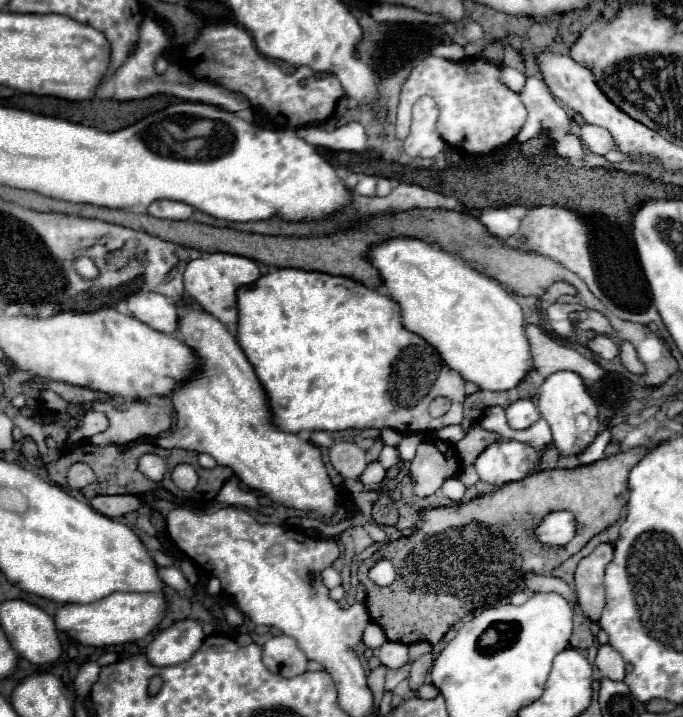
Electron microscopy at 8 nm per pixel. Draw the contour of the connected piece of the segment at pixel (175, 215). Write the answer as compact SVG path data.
M157 200L149 206L149 214L155 218L169 218L169 220L189 220L193 216L195 208L185 202L173 202L173 200Z

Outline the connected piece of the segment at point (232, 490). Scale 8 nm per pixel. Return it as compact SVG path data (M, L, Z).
M233 478L229 480L221 492L217 494L217 500L223 504L233 504L233 506L247 506L247 508L259 508L257 496L253 492L245 492L239 488L239 480Z

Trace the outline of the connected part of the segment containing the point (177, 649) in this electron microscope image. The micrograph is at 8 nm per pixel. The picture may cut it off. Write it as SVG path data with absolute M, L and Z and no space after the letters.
M181 620L161 630L147 646L147 658L155 666L173 666L189 660L203 644L203 628L197 620Z

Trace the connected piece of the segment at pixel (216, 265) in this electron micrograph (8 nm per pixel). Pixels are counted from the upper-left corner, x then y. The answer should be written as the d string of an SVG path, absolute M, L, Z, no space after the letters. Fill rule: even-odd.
M213 252L213 254L205 254L205 256L207 258L197 258L197 260L191 260L187 264L185 274L183 274L185 292L195 302L199 302L199 306L203 306L207 312L211 312L217 320L221 320L223 324L227 324L227 326L235 324L237 322L235 292L243 284L251 284L261 276L259 268L257 268L257 262L253 262L245 256L223 254L223 252Z

